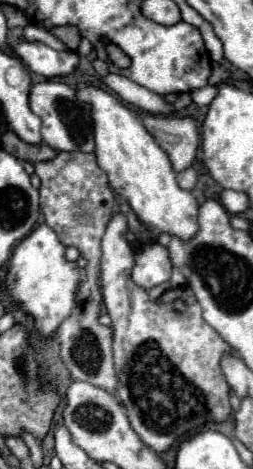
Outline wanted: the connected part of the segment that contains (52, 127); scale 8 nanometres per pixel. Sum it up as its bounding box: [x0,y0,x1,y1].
[30,81,94,151]

